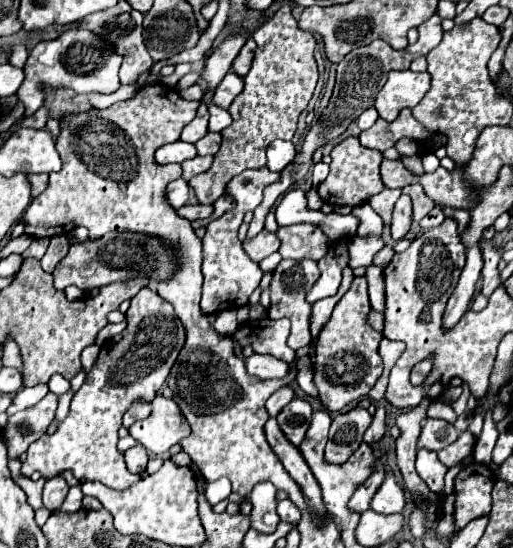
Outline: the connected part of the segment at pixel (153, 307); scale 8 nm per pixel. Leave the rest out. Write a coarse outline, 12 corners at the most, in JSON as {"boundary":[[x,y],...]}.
{"boundary":[[145,286],[21,474],[125,490],[121,416],[151,402],[185,328]]}

